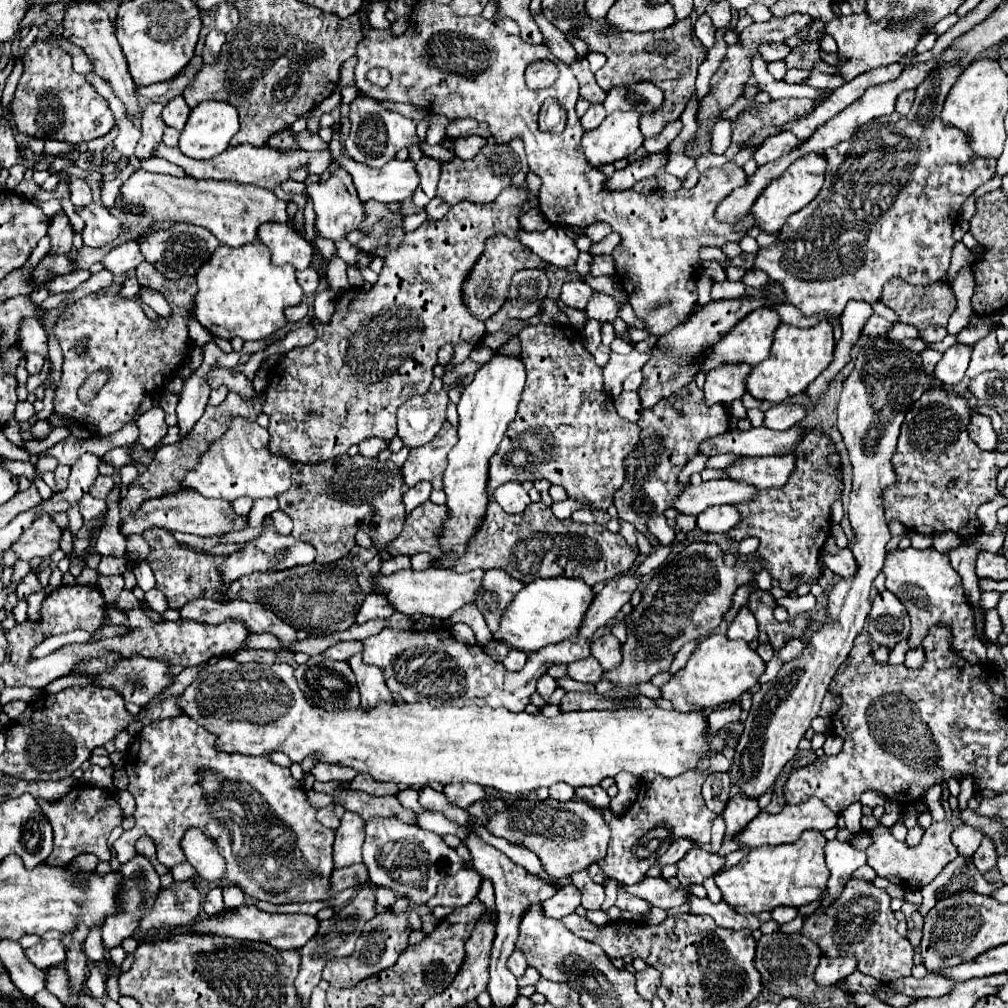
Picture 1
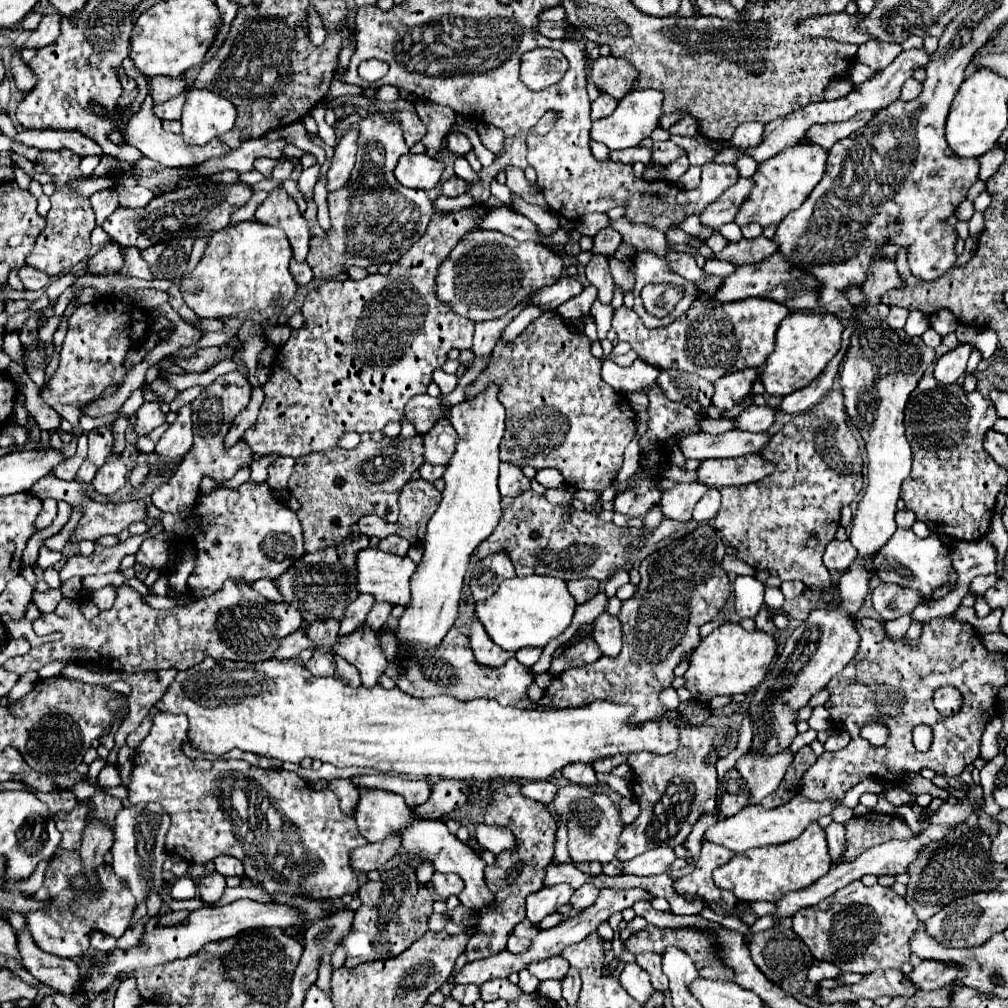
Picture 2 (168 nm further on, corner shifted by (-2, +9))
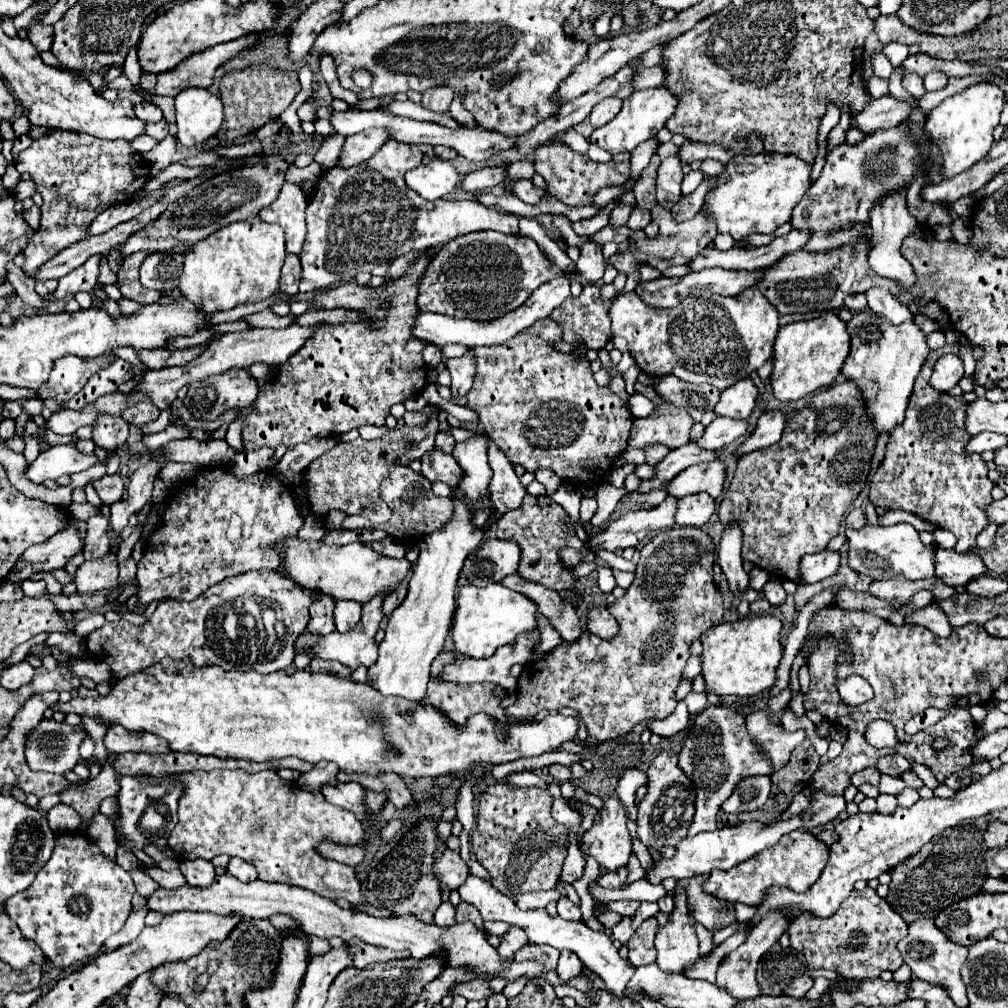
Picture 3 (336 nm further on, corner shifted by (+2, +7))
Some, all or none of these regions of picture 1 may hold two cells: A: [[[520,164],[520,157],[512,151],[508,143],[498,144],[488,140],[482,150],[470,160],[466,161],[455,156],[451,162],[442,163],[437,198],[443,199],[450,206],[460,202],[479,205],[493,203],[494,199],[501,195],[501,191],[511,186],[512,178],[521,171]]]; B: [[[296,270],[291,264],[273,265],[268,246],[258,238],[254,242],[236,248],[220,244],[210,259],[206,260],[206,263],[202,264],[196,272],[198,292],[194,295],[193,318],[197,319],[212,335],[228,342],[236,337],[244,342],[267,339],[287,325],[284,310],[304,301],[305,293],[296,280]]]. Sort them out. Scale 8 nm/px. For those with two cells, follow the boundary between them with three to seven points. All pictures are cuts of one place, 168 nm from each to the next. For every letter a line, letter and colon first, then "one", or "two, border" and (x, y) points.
A: one
B: one

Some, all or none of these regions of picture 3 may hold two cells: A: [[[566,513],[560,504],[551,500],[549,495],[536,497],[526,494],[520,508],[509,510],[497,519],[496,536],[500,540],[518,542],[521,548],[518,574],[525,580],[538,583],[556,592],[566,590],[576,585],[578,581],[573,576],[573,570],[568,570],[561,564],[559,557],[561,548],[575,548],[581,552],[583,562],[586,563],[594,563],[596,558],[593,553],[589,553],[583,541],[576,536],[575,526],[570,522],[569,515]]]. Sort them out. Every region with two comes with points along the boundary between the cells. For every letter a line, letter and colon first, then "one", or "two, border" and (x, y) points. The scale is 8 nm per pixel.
A: one

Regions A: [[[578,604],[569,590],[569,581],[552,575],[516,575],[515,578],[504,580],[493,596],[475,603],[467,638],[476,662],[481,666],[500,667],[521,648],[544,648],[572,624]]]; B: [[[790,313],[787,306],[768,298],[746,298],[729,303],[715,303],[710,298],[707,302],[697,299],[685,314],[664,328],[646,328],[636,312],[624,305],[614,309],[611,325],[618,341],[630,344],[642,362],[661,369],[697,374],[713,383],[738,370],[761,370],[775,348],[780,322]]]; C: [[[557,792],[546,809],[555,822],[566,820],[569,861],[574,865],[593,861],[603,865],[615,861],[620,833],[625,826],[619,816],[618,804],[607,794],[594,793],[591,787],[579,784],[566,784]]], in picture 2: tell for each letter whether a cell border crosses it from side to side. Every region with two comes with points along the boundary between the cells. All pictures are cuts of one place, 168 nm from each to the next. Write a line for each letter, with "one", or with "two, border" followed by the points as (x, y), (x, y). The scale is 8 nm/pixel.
A: two, border (475, 613), (476, 619), (483, 626), (486, 634), (497, 645), (513, 653)
B: one
C: one

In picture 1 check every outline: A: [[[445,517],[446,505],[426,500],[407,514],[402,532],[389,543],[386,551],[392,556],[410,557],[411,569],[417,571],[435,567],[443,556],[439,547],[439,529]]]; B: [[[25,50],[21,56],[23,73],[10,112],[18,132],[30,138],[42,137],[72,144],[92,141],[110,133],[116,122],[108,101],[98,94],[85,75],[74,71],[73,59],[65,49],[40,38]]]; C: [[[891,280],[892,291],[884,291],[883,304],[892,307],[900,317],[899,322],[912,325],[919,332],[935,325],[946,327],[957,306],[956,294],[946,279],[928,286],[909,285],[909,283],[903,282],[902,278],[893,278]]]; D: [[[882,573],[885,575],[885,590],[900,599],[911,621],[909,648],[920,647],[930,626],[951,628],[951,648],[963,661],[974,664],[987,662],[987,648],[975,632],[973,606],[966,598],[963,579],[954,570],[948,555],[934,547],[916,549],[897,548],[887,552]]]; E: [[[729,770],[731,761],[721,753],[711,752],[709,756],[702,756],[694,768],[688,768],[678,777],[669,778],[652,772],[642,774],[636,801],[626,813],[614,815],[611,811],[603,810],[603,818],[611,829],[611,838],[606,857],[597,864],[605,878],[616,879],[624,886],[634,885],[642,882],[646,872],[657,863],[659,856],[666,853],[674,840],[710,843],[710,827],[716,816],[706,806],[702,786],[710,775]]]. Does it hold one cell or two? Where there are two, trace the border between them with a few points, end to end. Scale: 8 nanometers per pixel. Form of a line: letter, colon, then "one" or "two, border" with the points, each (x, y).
A: two, border (410, 557), (417, 552), (424, 551), (436, 562)
B: one
C: one
D: one
E: one

